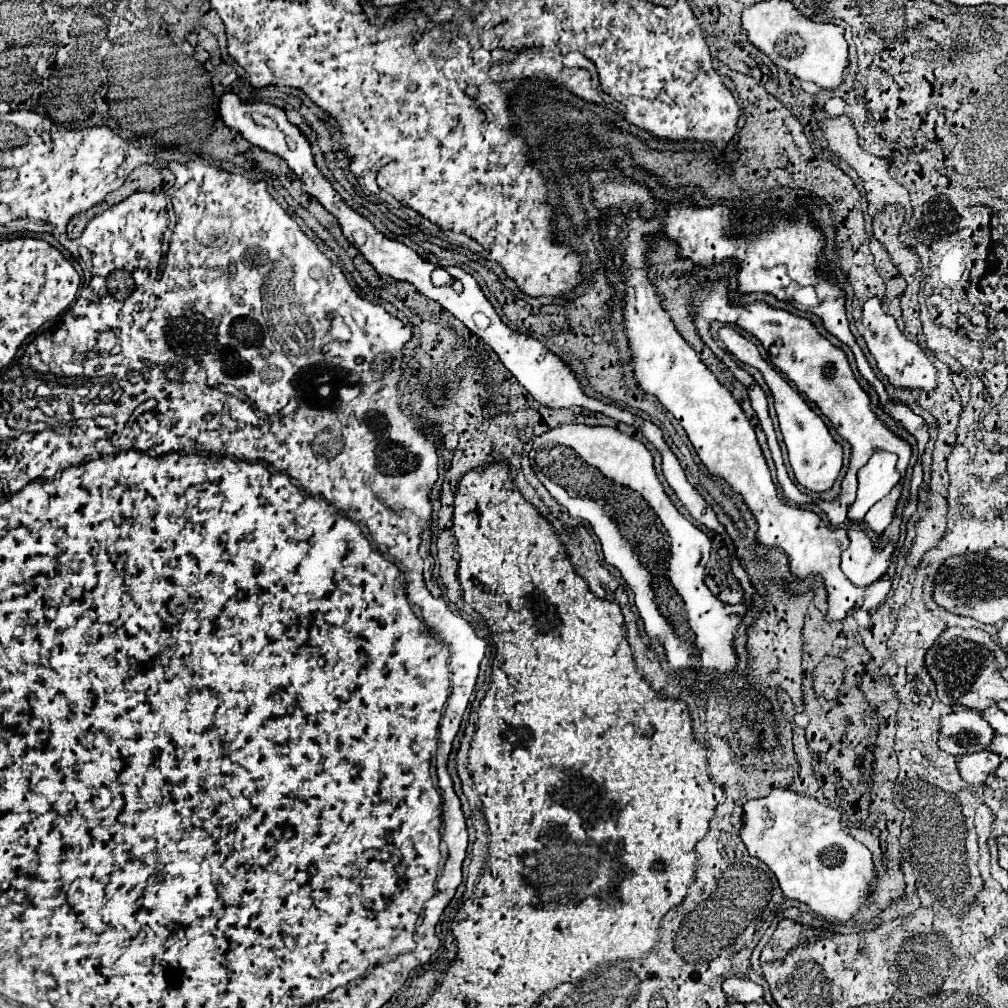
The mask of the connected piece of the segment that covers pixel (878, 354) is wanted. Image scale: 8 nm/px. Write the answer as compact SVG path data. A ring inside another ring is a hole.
M870 297L864 303L864 311L862 311L862 337L872 353L872 357L876 359L878 369L888 377L888 381L896 387L906 387L906 389L922 389L922 391L930 391L932 387L936 387L936 369L930 363L930 359L926 357L926 353L912 341L908 341L902 331L896 327L896 321L892 315L888 315L882 309L882 299L878 297Z

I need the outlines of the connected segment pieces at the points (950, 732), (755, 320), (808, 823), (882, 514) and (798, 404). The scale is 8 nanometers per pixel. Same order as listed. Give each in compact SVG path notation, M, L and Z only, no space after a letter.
M960 709L956 713L944 715L940 729L938 747L950 755L966 755L988 749L988 743L996 737L996 731L988 727L988 721L978 711Z
M720 277L716 281L708 279L708 281L700 283L696 289L698 291L690 297L694 327L696 327L698 335L702 337L702 341L714 351L714 355L718 359L722 359L732 374L734 375L734 371L736 371L734 359L730 357L730 353L726 353L724 349L718 347L708 333L710 321L714 321L714 319L738 325L746 333L754 335L764 345L764 349L768 349L772 343L776 343L776 339L780 339L782 347L780 347L780 353L770 359L772 365L778 367L798 387L798 391L804 391L806 397L818 405L822 415L826 415L832 421L836 433L852 445L852 457L850 457L848 473L842 483L842 493L834 503L824 505L824 513L828 515L828 521L832 525L840 525L846 521L846 513L856 499L858 469L868 463L872 453L876 453L876 451L896 453L898 455L898 473L900 473L900 477L904 477L910 455L912 455L910 443L904 441L902 437L898 437L896 433L892 433L892 429L876 417L876 413L870 407L870 395L858 385L858 381L850 369L846 353L842 349L834 347L826 337L822 337L810 319L796 317L794 313L784 311L784 309L774 309L766 301L750 301L750 303L734 303L732 305L726 277Z
M772 789L770 795L760 799L750 799L744 805L744 817L742 817L742 841L752 857L758 857L764 861L772 873L778 877L780 889L788 899L796 899L806 903L816 915L826 919L836 919L840 923L846 923L854 919L854 915L864 907L870 905L874 895L874 883L878 881L878 873L872 861L872 853L856 841L852 835L848 835L840 827L840 811L834 807L820 805L814 797L798 795L790 789Z
M890 495L888 499L882 499L874 507L870 507L870 511L866 513L866 523L878 537L882 537L886 527L892 523L898 499L900 499L900 495Z
M722 327L718 331L718 337L734 357L738 357L746 365L756 367L764 375L764 381L770 387L772 395L774 395L774 407L776 407L776 413L778 413L780 429L782 429L782 435L784 435L784 443L788 447L788 459L790 459L790 465L794 469L796 481L800 485L804 485L808 491L814 491L814 493L828 491L834 485L834 481L836 481L836 477L840 475L840 469L842 469L842 447L832 439L832 435L828 433L828 427L824 425L824 421L806 405L806 401L800 397L800 393L796 389L792 389L762 359L762 355L758 353L758 349L752 341L748 341L740 333L736 333L732 327Z

